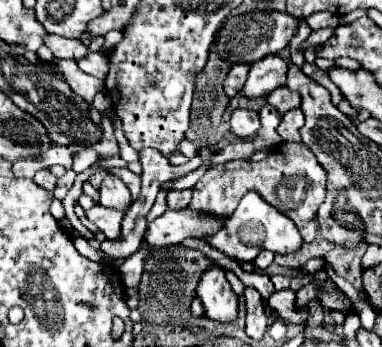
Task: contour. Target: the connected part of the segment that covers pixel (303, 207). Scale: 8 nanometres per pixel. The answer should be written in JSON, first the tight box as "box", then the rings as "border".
{"box":[190,142,326,242],"border":[[[282,142],[262,162],[232,160],[212,166],[194,186],[190,208],[228,218],[236,210],[246,190],[258,190],[266,202],[270,202],[276,210],[282,210],[282,214],[290,216],[300,228],[304,242],[312,242],[316,238],[316,210],[324,202],[326,170],[318,164],[316,156],[304,142]]]}

